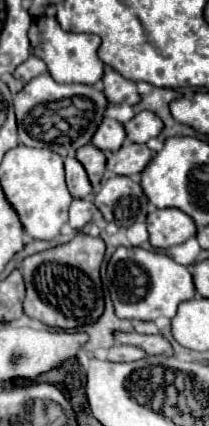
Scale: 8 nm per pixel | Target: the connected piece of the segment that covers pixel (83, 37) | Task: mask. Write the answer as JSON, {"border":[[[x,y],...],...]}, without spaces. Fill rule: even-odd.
{"border":[[[39,16],[31,22],[29,28],[29,40],[31,50],[47,64],[49,74],[57,82],[81,82],[81,84],[95,84],[103,76],[103,62],[97,56],[97,48],[101,44],[101,38],[97,34],[87,32],[75,33],[61,30],[57,20],[53,16]]]}

